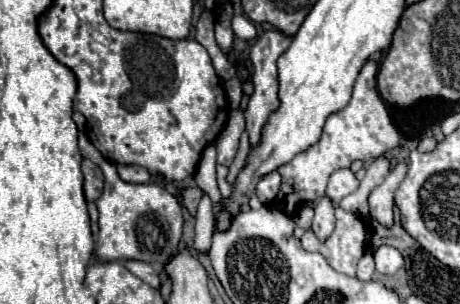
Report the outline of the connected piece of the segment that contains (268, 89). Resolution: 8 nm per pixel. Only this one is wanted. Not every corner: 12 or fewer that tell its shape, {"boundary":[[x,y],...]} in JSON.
{"boundary":[[268,30],[250,48],[252,84],[244,116],[256,146],[278,108],[276,60],[290,36]]}

